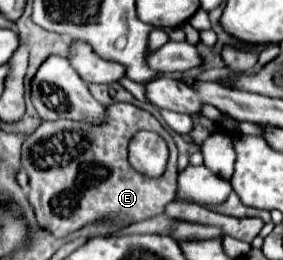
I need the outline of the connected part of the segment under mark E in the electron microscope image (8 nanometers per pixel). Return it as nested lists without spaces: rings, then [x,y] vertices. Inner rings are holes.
[[[123,102],[107,108],[107,122],[103,126],[71,120],[41,122],[41,126],[23,142],[21,164],[29,174],[29,204],[35,210],[37,222],[57,238],[101,218],[141,222],[161,214],[165,206],[175,200],[179,174],[177,148],[169,132],[149,112]],[[139,130],[157,132],[169,146],[169,162],[165,174],[159,178],[135,172],[127,160],[129,140]]]

